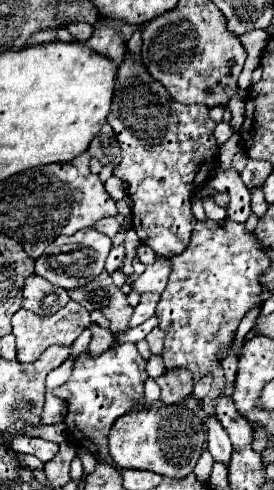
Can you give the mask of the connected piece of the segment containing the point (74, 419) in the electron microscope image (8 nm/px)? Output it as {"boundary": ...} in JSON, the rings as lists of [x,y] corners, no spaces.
{"boundary":[[[135,344],[111,346],[107,352],[103,352],[97,358],[91,358],[89,350],[83,350],[81,354],[75,356],[71,378],[59,388],[51,390],[53,396],[67,402],[67,416],[63,422],[69,440],[79,448],[89,450],[95,456],[95,460],[101,464],[115,466],[107,452],[107,434],[113,422],[129,410],[143,408],[143,384],[147,380],[145,366],[147,362],[141,358]]]}

